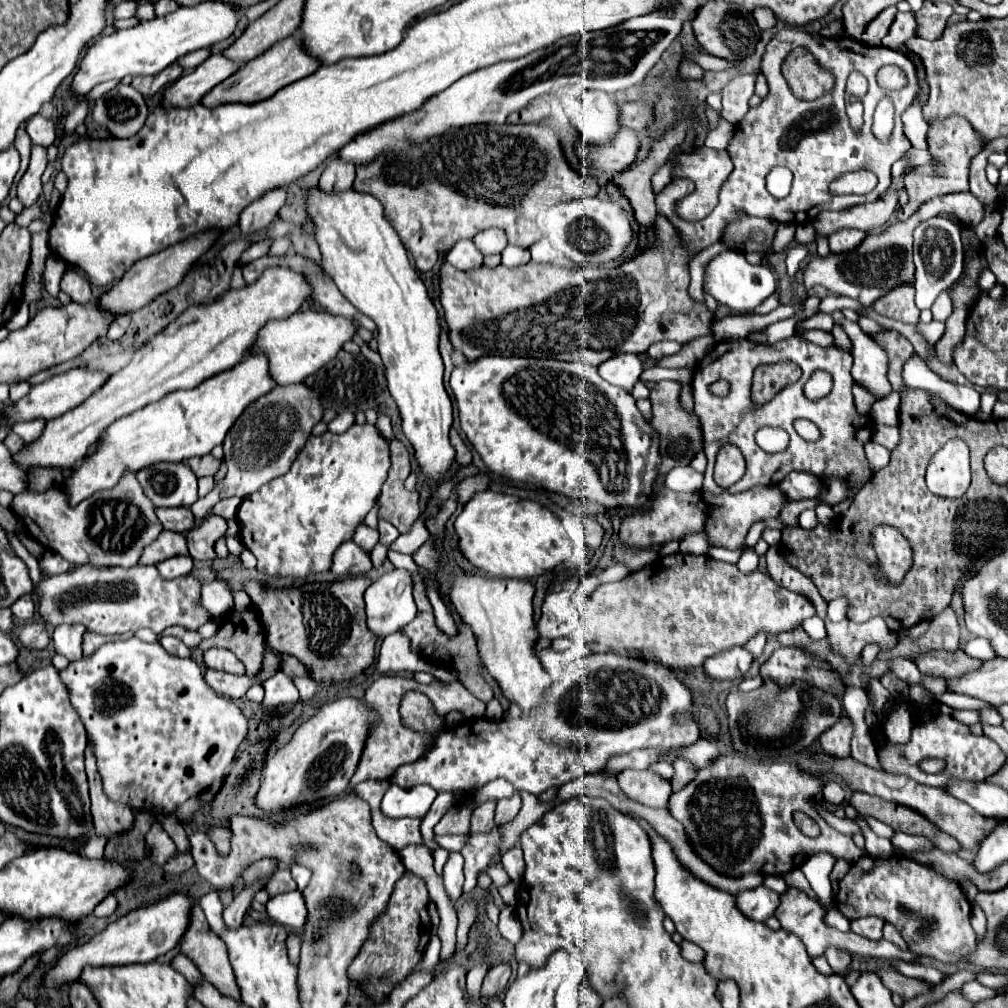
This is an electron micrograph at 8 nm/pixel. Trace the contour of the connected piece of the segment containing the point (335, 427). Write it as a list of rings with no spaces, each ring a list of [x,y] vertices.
[[[342,412],[338,414],[338,418],[334,418],[330,424],[328,424],[328,430],[334,434],[334,432],[346,432],[352,424],[354,424],[354,412]]]

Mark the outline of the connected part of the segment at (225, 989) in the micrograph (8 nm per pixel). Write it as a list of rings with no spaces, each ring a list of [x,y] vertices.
[[[198,904],[192,906],[188,930],[180,940],[180,952],[186,954],[196,964],[200,974],[222,994],[240,1000],[240,990],[236,986],[232,966],[228,958],[224,958],[226,944],[222,938],[214,936],[214,930],[210,930],[204,912]]]

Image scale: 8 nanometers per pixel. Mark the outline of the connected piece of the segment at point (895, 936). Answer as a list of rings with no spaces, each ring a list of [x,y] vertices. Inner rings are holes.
[[[886,924],[886,926],[884,926],[884,940],[888,940],[888,942],[896,944],[898,948],[906,950],[906,942],[902,940],[902,936],[898,934],[898,930],[896,930],[892,924]]]

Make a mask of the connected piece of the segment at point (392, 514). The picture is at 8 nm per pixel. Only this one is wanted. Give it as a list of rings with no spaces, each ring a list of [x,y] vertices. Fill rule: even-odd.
[[[390,440],[390,472],[388,480],[382,486],[382,492],[378,496],[378,518],[390,520],[398,528],[398,532],[404,534],[412,528],[420,515],[420,494],[408,492],[404,482],[408,478],[408,466],[410,456],[406,446],[400,440]]]

